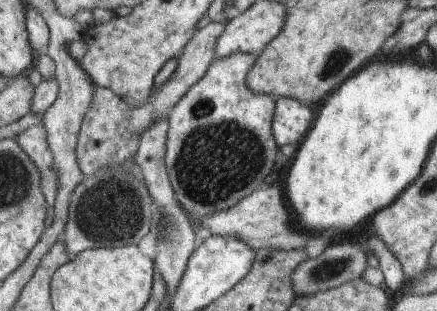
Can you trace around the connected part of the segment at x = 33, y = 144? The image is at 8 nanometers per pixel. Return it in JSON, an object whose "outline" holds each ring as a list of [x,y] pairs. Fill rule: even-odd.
{"outline":[[[31,126],[25,134],[17,136],[17,142],[21,144],[21,148],[33,158],[33,162],[37,162],[37,168],[41,170],[41,188],[45,192],[45,198],[49,202],[49,216],[45,222],[45,228],[49,228],[55,218],[53,218],[53,208],[57,204],[57,194],[59,194],[59,178],[55,172],[55,154],[51,152],[51,144],[49,144],[49,136],[47,136],[47,128],[39,126]]]}

